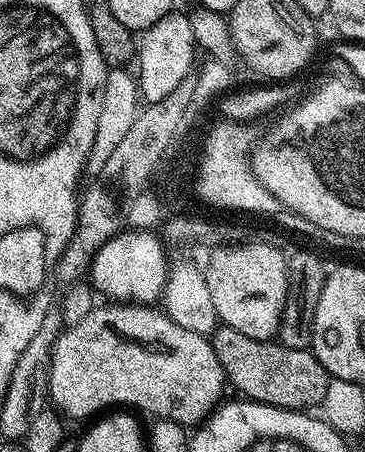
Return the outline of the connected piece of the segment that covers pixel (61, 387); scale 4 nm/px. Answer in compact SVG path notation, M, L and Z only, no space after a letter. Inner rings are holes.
M132 302L108 306L112 307L95 306L82 322L67 326L55 343L48 380L48 399L54 402L51 403L53 410L70 420L97 416L107 409L126 408L135 412L147 411L151 417L158 419L170 419L186 429L209 419L224 399L224 376L213 342L205 335L180 329L180 325L176 325L165 310L153 311L156 310L153 306Z

